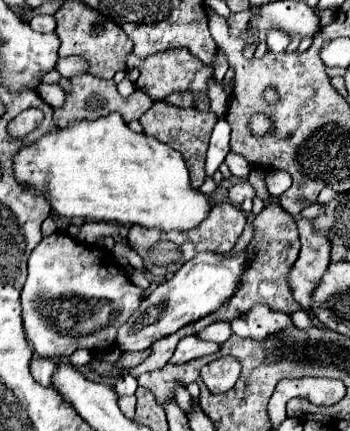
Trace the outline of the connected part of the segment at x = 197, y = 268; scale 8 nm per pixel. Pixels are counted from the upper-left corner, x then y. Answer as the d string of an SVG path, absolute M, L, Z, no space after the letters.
M247 250L221 258L219 254L205 254L195 256L195 260L189 260L171 280L159 284L143 302L141 306L133 312L133 316L117 330L117 348L123 352L143 352L151 348L153 342L159 338L165 338L179 328L187 326L189 322L195 322L209 312L217 310L221 304L225 304L237 290L239 278L247 268L249 254Z

